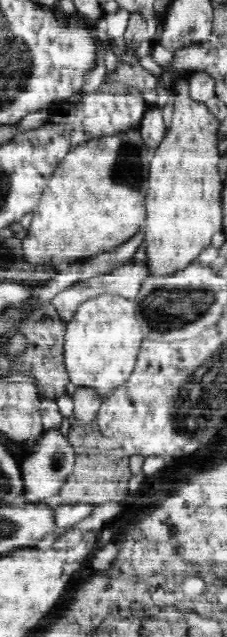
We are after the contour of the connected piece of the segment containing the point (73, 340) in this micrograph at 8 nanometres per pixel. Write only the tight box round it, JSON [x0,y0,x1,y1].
[64,292,144,396]

